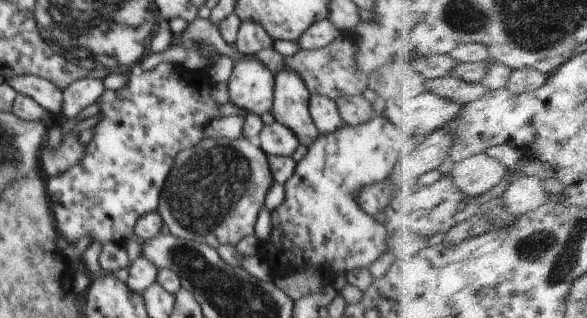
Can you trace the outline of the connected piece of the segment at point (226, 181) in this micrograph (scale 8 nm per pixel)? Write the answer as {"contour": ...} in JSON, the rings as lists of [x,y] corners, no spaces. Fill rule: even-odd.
{"contour":[[[244,136],[238,139],[204,138],[196,147],[182,150],[176,156],[167,176],[157,212],[168,225],[170,234],[184,240],[197,241],[218,249],[220,245],[234,245],[246,236],[255,234],[255,223],[266,193],[273,185],[267,155],[258,145]]]}

